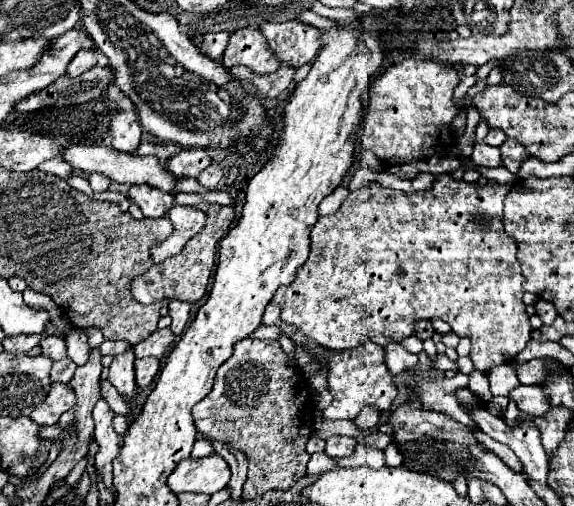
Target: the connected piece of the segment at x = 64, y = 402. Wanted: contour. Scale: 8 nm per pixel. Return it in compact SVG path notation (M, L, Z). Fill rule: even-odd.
M52 383L48 397L44 399L44 403L40 403L34 411L32 411L32 421L36 421L38 425L56 425L60 415L64 411L68 411L70 407L74 407L76 403L76 395L72 391L70 385L60 385L60 383Z

